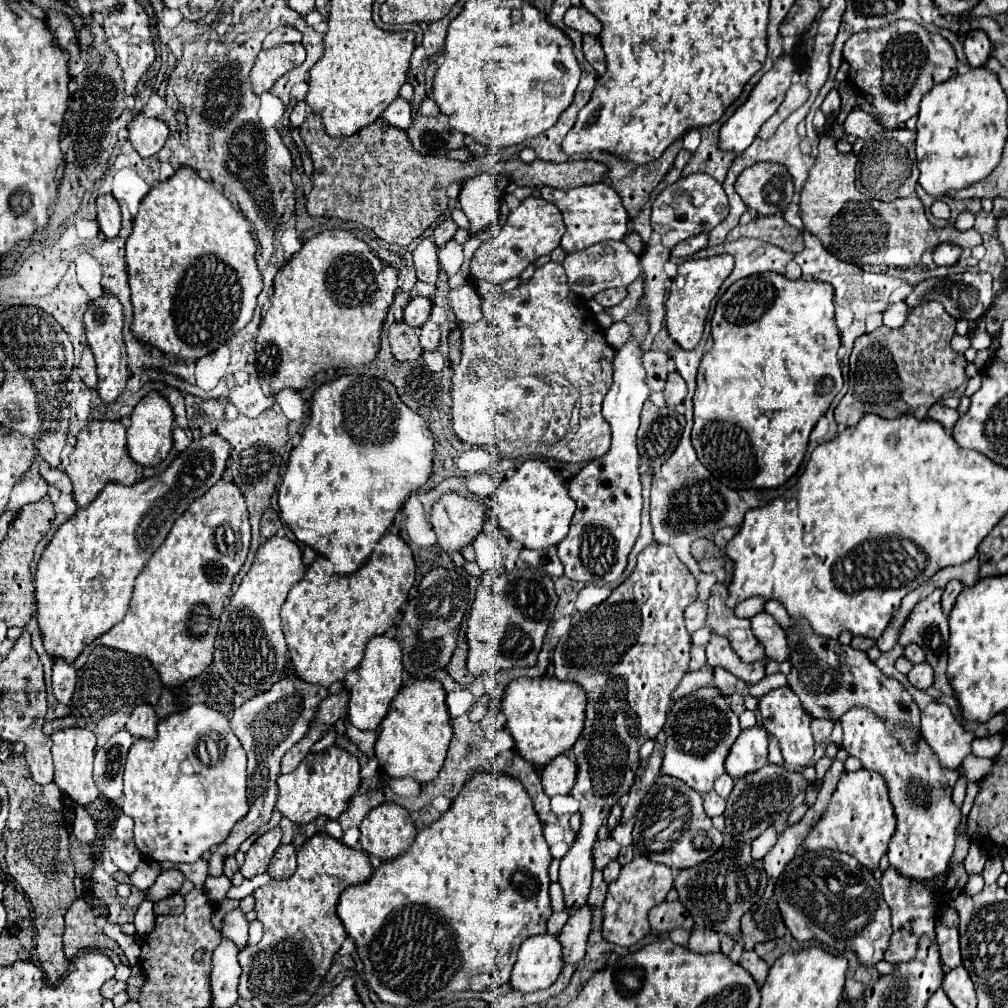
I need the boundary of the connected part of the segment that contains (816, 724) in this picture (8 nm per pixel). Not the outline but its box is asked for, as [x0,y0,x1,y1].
[811,720,835,742]

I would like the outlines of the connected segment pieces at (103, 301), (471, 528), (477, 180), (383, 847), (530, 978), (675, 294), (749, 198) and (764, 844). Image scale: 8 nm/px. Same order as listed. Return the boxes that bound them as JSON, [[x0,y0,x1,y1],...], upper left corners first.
[[85,292,129,402],[431,492,483,552],[459,172,509,234],[359,804,417,862],[511,934,563,994],[665,254,733,350],[735,162,795,216],[751,828,777,860]]

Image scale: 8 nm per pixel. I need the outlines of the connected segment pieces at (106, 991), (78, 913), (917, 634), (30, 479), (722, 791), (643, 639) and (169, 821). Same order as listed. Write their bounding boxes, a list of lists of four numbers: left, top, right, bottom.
[[101,978,125,998],[63,898,128,966],[899,590,953,696],[7,470,47,508],[715,776,733,798],[553,544,697,916],[123,704,249,862]]

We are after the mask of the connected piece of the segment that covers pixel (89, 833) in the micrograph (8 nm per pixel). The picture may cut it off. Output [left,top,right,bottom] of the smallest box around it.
[73,806,95,844]

